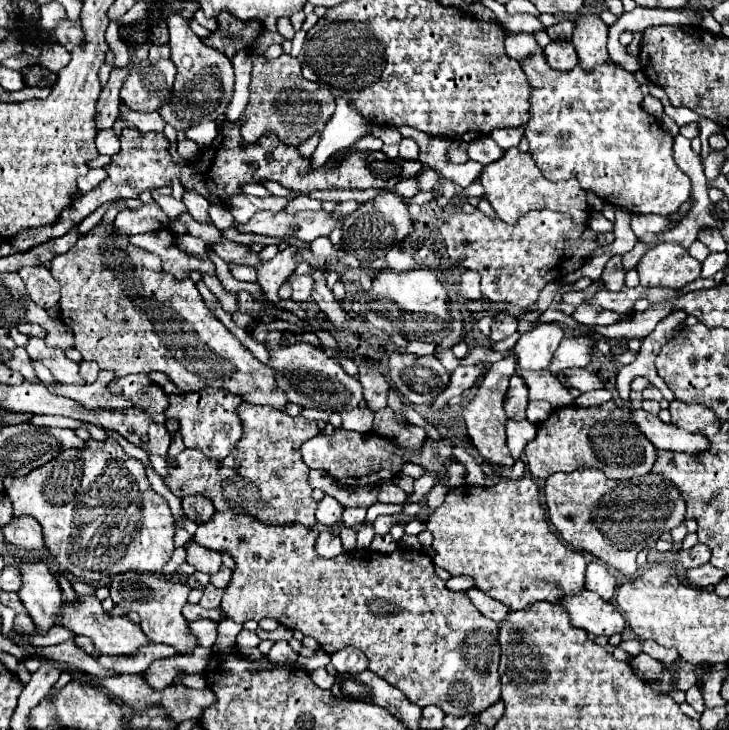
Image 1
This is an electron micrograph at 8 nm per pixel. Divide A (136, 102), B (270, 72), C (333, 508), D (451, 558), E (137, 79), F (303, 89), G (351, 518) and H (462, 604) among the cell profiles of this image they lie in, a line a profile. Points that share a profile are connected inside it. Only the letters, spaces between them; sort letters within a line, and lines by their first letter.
A E
B F
C
D
G
H

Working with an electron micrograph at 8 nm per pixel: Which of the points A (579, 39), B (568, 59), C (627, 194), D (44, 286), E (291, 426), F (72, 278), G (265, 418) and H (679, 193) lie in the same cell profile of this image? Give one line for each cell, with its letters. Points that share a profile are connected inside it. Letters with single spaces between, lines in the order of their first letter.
A
B
C H
D
E G
F

